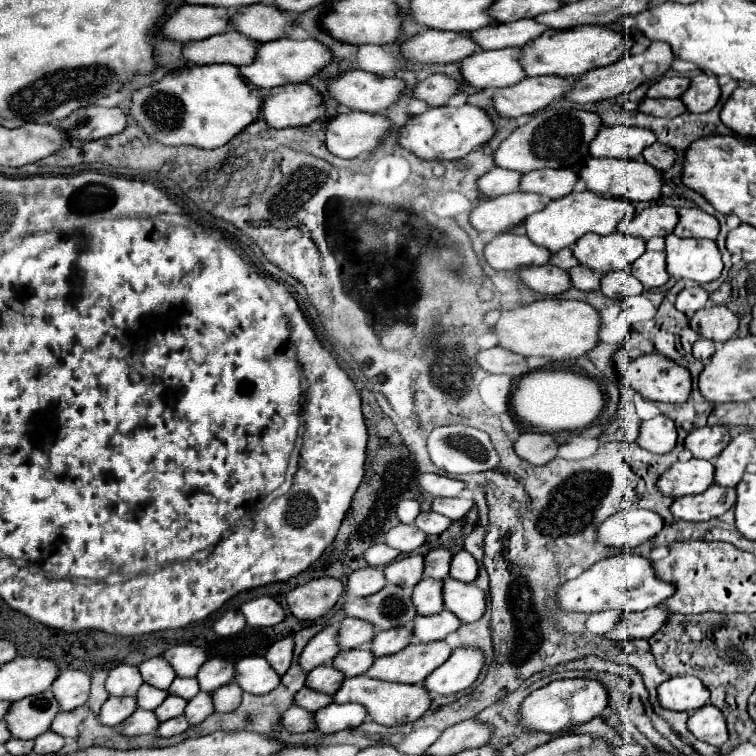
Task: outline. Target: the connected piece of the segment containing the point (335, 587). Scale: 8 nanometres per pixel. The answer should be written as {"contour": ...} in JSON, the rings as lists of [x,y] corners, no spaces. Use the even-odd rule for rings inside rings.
{"contour":[[[316,578],[304,586],[296,586],[286,594],[288,608],[298,620],[316,620],[330,612],[344,592],[344,584],[336,578]]]}

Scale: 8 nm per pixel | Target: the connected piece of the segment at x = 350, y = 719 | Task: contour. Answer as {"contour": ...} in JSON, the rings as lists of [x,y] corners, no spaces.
{"contour":[[[330,704],[314,714],[316,730],[334,734],[348,728],[358,728],[366,720],[368,712],[362,704]]]}

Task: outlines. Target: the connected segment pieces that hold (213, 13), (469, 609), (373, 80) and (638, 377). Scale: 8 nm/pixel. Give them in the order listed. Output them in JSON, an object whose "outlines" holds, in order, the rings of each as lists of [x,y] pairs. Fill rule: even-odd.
{"outlines":[[[[186,4],[168,18],[168,22],[162,26],[162,32],[166,38],[178,42],[190,42],[190,40],[206,40],[210,36],[216,36],[212,32],[220,34],[228,32],[230,28],[232,24],[226,8]]],[[[454,578],[444,580],[446,608],[454,612],[464,624],[476,622],[484,616],[486,610],[486,592],[474,584],[464,584]]],[[[348,70],[328,82],[330,94],[352,110],[384,112],[402,96],[406,84],[400,78],[382,78],[364,70]]],[[[618,350],[616,352],[616,364],[618,364],[620,376],[646,400],[684,404],[692,392],[692,376],[690,376],[688,368],[676,364],[674,360],[664,360],[664,356],[630,358],[626,350]]]]}

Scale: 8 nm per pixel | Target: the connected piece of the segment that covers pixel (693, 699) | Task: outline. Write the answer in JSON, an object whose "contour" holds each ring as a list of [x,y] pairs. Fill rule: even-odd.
{"contour":[[[678,676],[660,684],[658,700],[668,710],[690,712],[710,704],[710,690],[696,676]]]}

